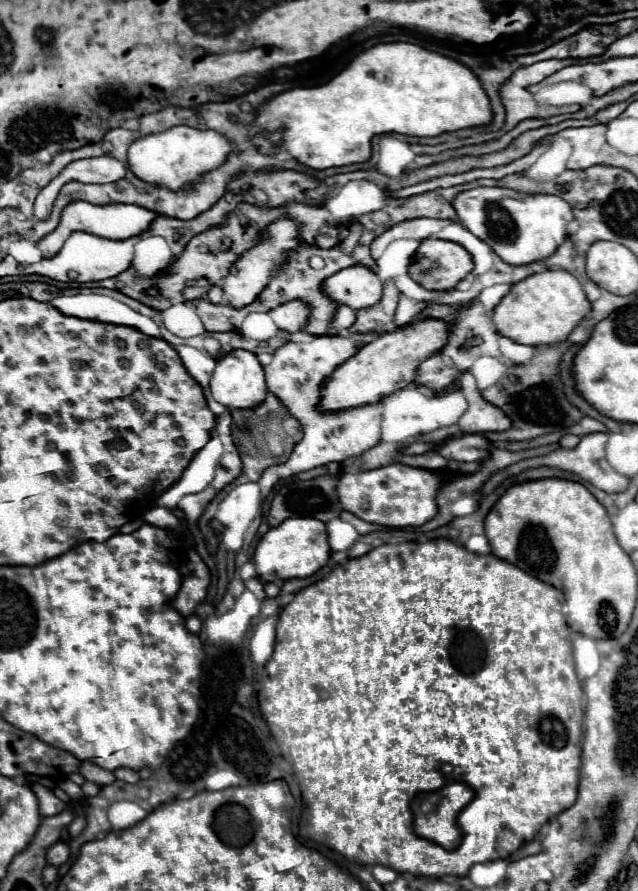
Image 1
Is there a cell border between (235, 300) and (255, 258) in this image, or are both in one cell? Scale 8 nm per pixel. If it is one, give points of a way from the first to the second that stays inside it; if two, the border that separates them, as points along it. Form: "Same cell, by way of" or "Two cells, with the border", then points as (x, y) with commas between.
Same cell, by way of (247, 291)

